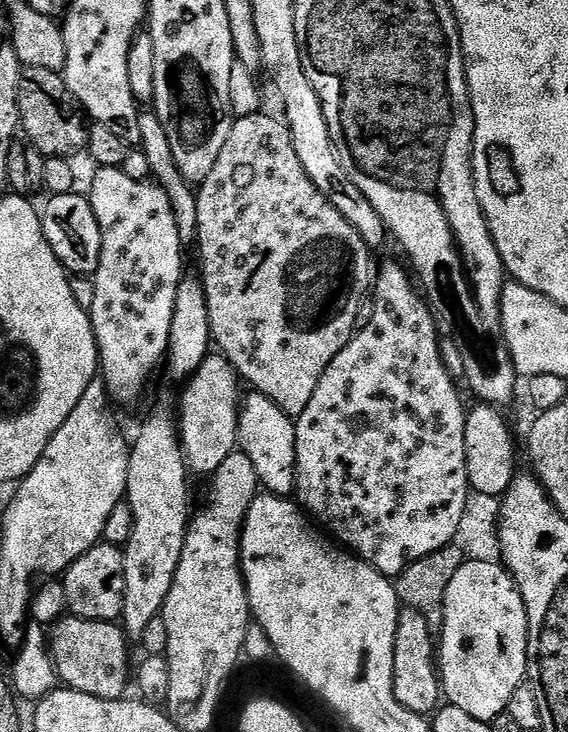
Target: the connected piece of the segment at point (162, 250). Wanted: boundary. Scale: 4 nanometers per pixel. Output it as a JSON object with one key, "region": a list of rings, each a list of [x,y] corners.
{"region":[[[101,168],[95,169],[96,177],[92,180],[92,192],[90,191],[90,199],[92,201],[92,209],[98,218],[98,226],[102,234],[102,258],[98,262],[98,270],[94,274],[96,285],[92,288],[92,308],[90,304],[90,315],[92,317],[92,329],[96,335],[96,351],[100,353],[100,363],[98,365],[99,375],[104,381],[104,387],[108,389],[109,397],[117,405],[120,404],[136,404],[144,396],[144,387],[148,384],[148,379],[152,376],[152,371],[156,367],[161,367],[162,361],[168,355],[168,343],[170,342],[170,322],[174,322],[174,306],[178,298],[178,286],[182,277],[185,275],[184,254],[185,249],[181,247],[178,238],[178,227],[174,218],[174,210],[171,209],[170,199],[155,182],[145,182],[135,180],[134,178],[126,178],[126,174],[119,168]]]}

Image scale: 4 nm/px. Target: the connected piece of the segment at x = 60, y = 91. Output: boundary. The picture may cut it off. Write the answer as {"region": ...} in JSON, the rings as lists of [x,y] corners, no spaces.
{"region":[[[42,67],[24,68],[18,86],[18,106],[23,135],[26,134],[31,142],[29,145],[45,159],[73,159],[87,149],[87,119],[61,73],[43,70]]]}

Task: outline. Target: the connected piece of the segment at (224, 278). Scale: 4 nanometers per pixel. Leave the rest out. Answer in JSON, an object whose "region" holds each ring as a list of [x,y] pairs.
{"region":[[[261,110],[248,117],[233,119],[230,135],[226,138],[226,146],[222,146],[222,154],[218,154],[218,162],[214,162],[214,170],[210,170],[210,174],[206,174],[199,181],[200,188],[198,186],[196,192],[198,224],[195,247],[200,248],[198,272],[204,282],[206,310],[210,318],[213,345],[218,349],[219,355],[231,362],[237,377],[249,389],[261,392],[287,416],[295,418],[302,414],[302,410],[306,410],[310,398],[314,398],[314,389],[317,388],[322,374],[326,374],[326,366],[330,366],[330,362],[338,358],[340,351],[351,342],[356,332],[354,318],[357,317],[358,302],[369,295],[370,285],[374,280],[373,253],[366,241],[358,234],[358,230],[354,230],[354,226],[350,226],[350,222],[346,222],[346,218],[342,218],[342,214],[334,210],[334,206],[322,194],[322,190],[318,190],[318,186],[310,182],[310,174],[302,170],[302,162],[298,158],[298,150],[294,150],[294,142],[287,123],[283,119],[275,120],[274,117],[267,116],[266,112]]]}

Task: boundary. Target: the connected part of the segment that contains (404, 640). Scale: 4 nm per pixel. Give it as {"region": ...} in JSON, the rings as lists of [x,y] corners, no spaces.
{"region":[[[405,606],[400,609],[398,630],[394,634],[392,692],[396,695],[396,701],[406,706],[406,710],[421,714],[435,713],[442,700],[437,641],[430,632],[426,618],[418,610]]]}

